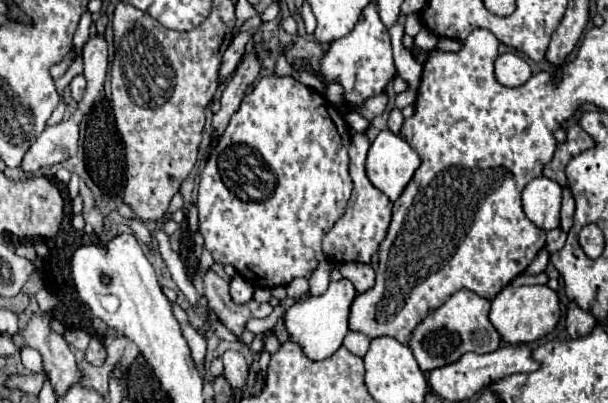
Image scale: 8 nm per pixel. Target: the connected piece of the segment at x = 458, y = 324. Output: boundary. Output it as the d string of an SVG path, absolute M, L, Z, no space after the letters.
M462 289L456 291L440 309L432 311L412 333L410 349L420 365L422 371L432 371L436 367L448 365L458 361L464 353L490 353L500 345L500 333L494 329L494 325L488 319L490 301L484 297L478 297L476 293Z

